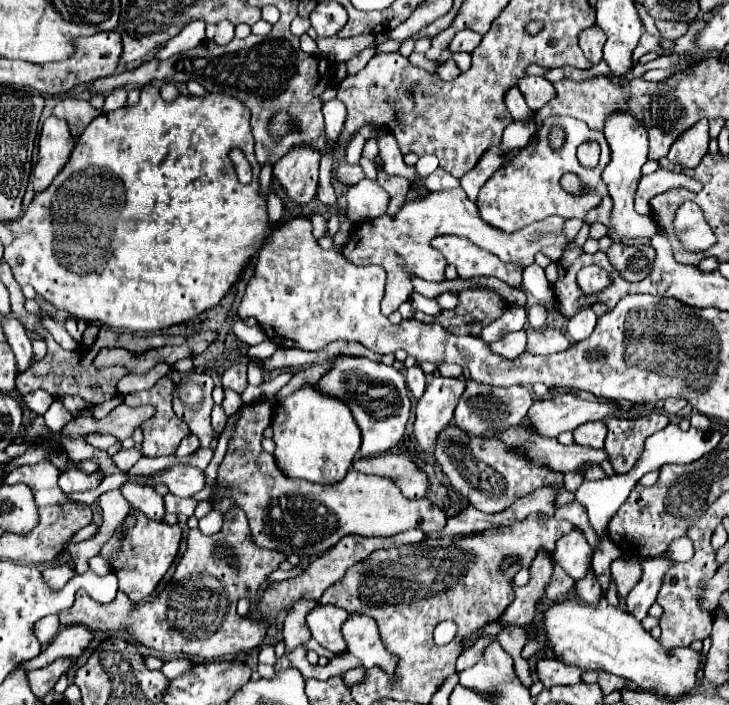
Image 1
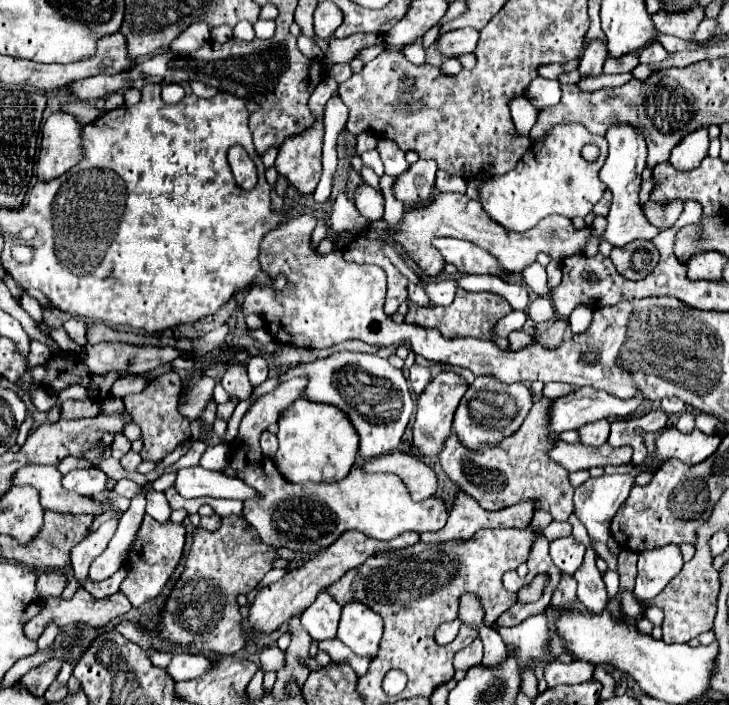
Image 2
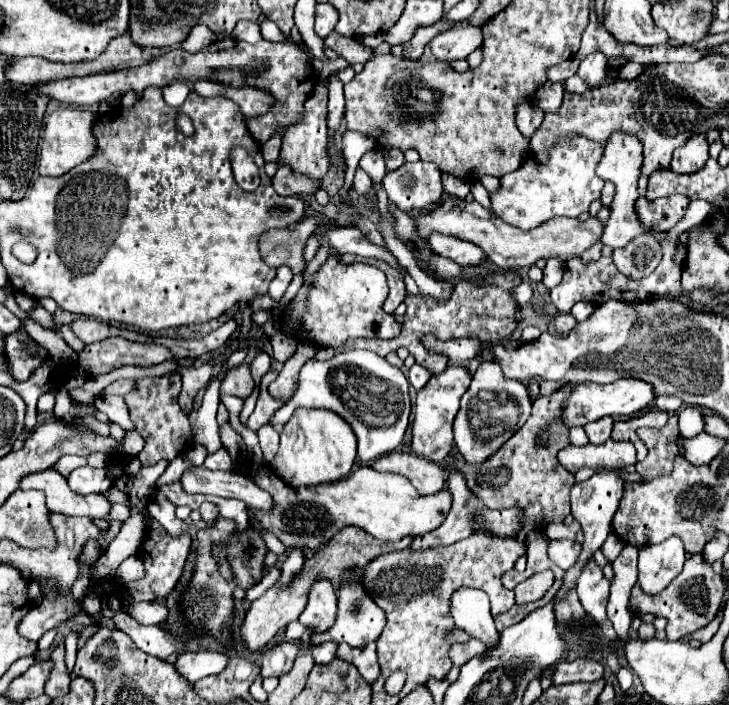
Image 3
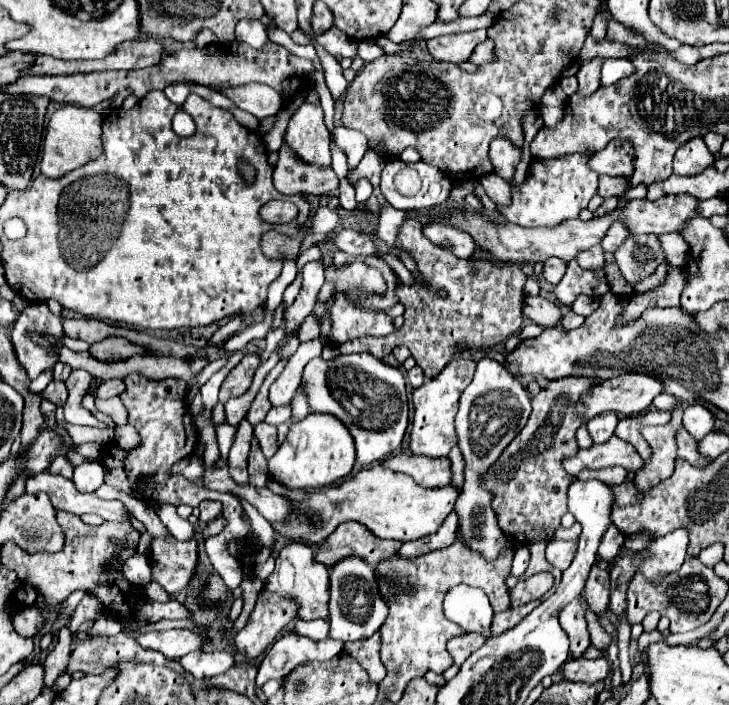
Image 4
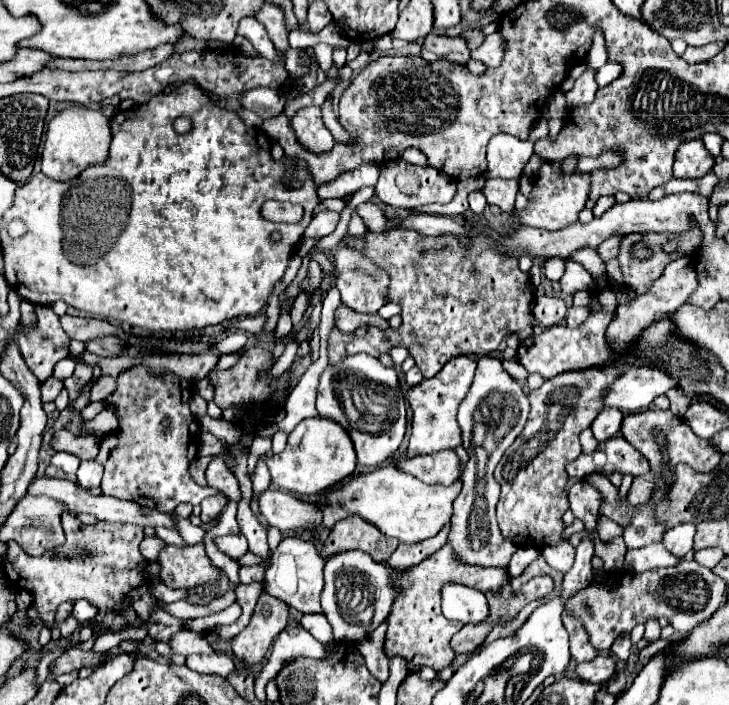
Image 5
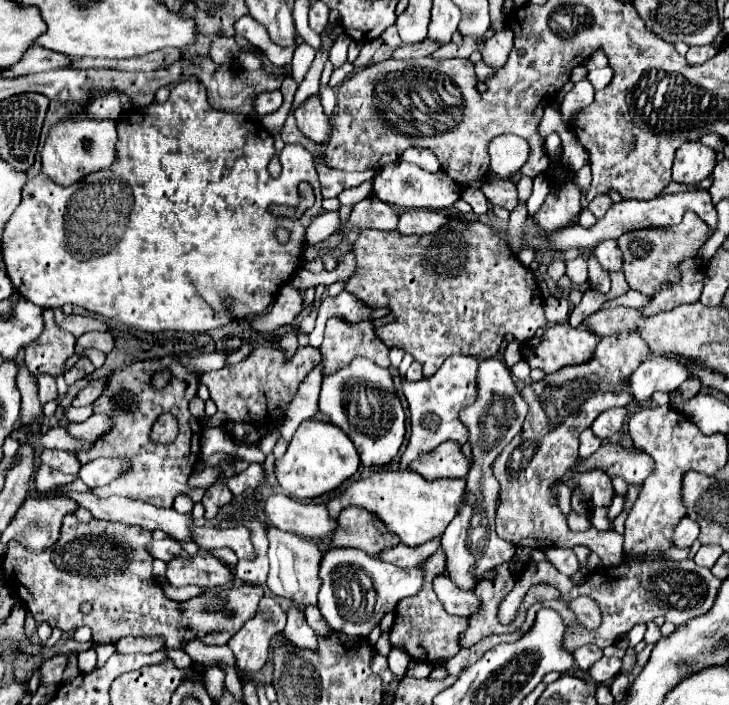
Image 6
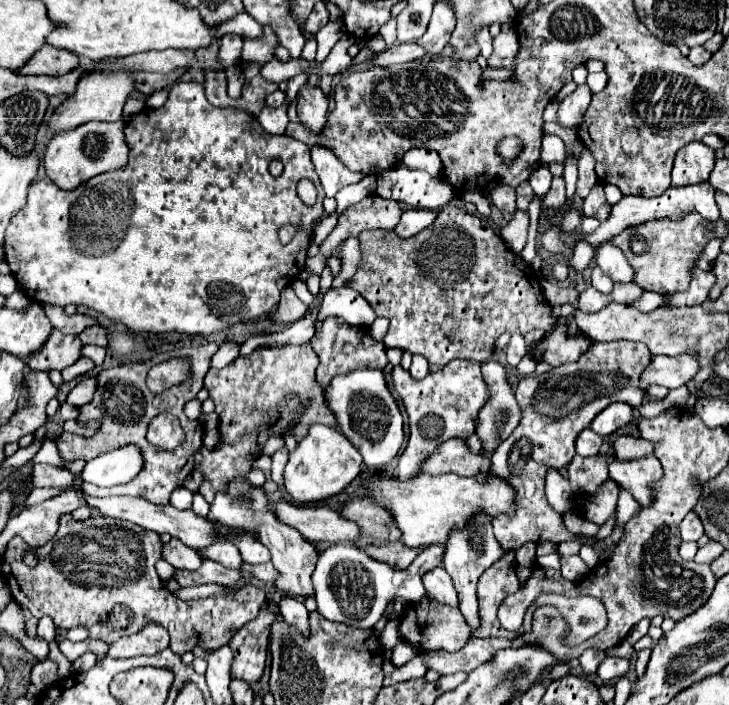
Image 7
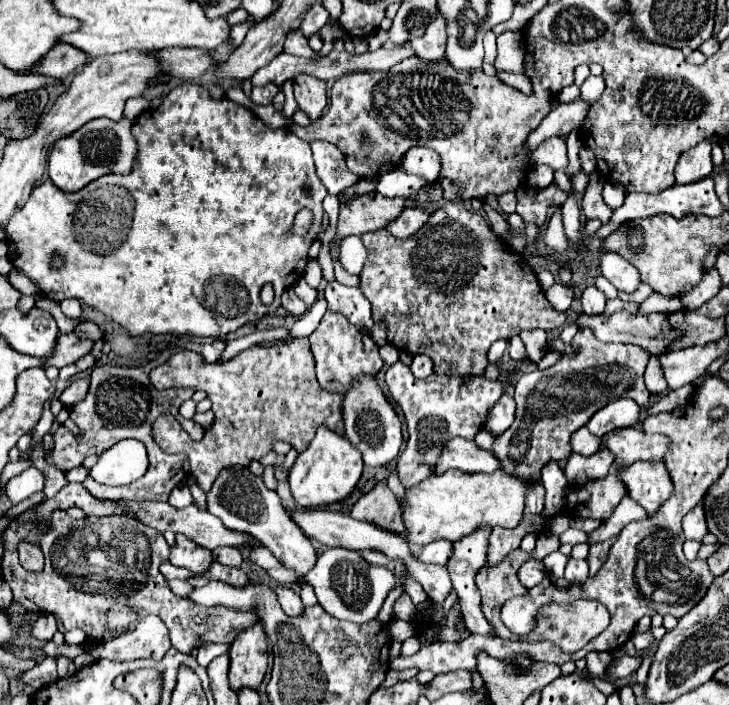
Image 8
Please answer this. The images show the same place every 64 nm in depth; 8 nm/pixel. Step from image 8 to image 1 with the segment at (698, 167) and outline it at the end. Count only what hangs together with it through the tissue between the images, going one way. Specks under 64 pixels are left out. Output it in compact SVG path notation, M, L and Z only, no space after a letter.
M700 120L672 144L668 160L682 168L696 168L706 152L708 152L708 122Z

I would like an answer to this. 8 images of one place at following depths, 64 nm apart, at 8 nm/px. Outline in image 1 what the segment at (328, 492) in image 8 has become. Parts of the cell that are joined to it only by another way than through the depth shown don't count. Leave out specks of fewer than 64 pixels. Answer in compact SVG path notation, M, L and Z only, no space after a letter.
M312 384L300 388L300 392L294 392L276 408L272 428L276 442L274 458L288 478L336 484L348 474L352 458L360 448L360 428L354 424L348 406L340 400L320 396Z

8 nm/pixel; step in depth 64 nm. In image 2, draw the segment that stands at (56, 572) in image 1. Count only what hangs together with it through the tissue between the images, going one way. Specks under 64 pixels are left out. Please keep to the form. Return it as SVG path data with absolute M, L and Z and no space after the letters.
M46 572L46 576L40 576L40 584L36 584L36 592L40 598L60 596L60 592L66 586L66 578L60 572Z

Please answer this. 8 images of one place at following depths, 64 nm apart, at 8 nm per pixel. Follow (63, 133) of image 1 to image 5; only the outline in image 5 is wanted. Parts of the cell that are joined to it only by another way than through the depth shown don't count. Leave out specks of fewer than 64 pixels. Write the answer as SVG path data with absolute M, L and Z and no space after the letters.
M66 108L56 118L50 120L46 142L42 148L42 172L54 180L74 180L86 168L102 164L108 158L112 142L110 120L104 118L98 110L84 108Z

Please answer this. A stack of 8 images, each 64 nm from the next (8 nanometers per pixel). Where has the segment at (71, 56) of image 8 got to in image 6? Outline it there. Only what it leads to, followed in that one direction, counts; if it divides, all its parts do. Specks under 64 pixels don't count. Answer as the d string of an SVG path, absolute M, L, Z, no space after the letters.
M32 46L32 50L28 50L24 54L24 60L20 60L20 64L14 64L12 68L2 70L2 74L16 78L16 76L24 76L24 74L62 70L62 68L68 68L68 66L70 66L68 56L52 52L52 50L42 48L42 46Z

